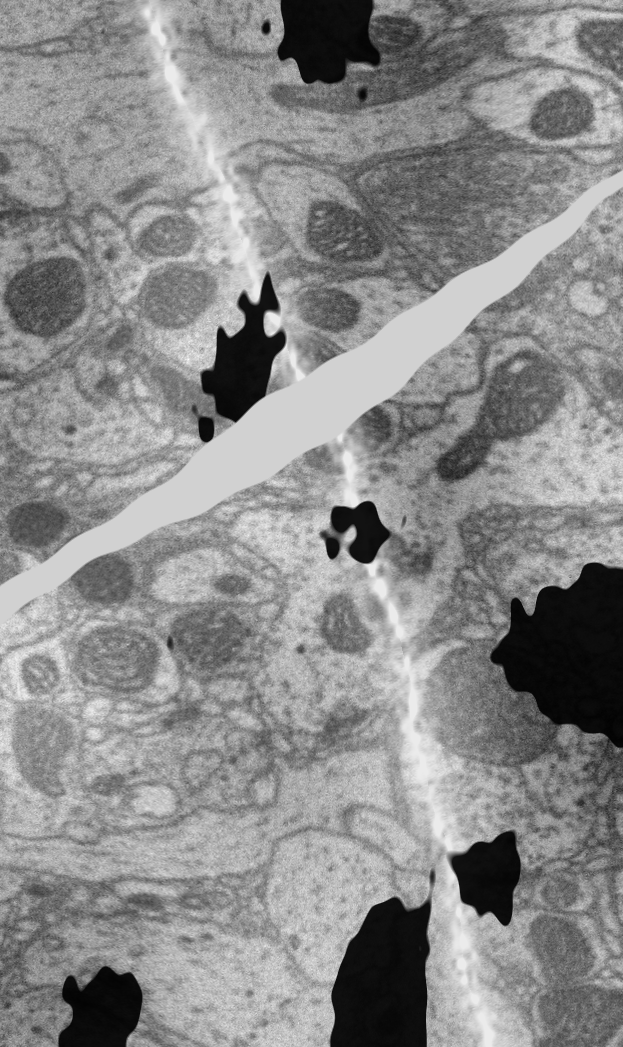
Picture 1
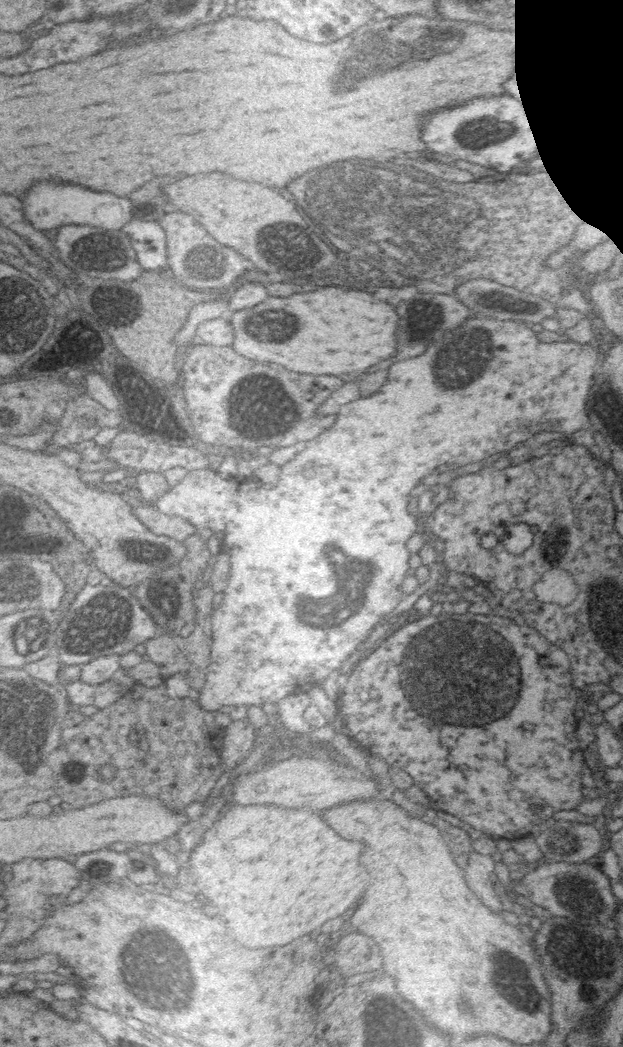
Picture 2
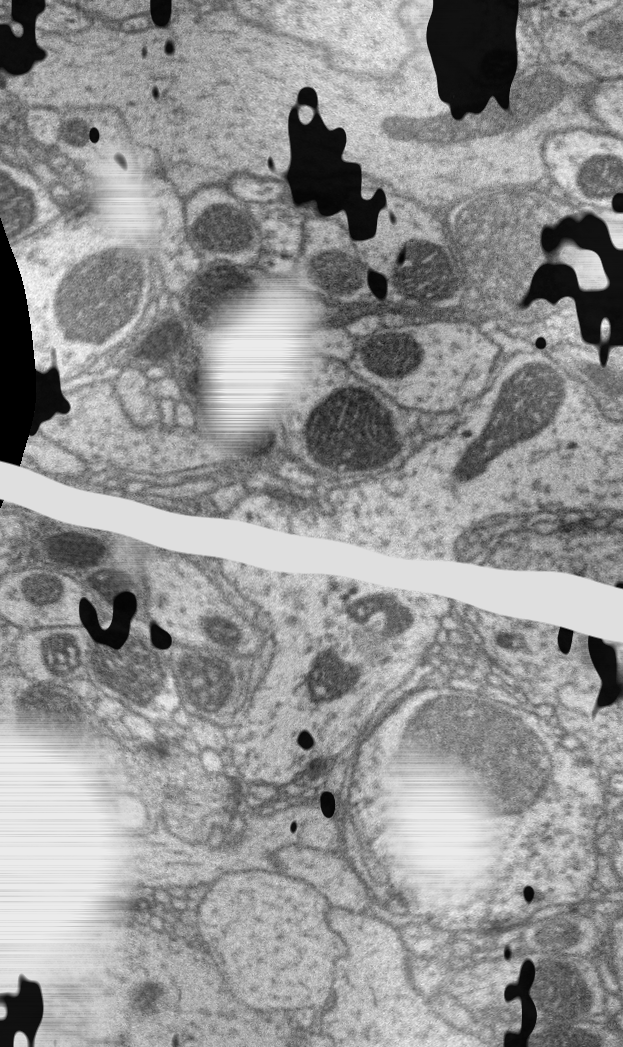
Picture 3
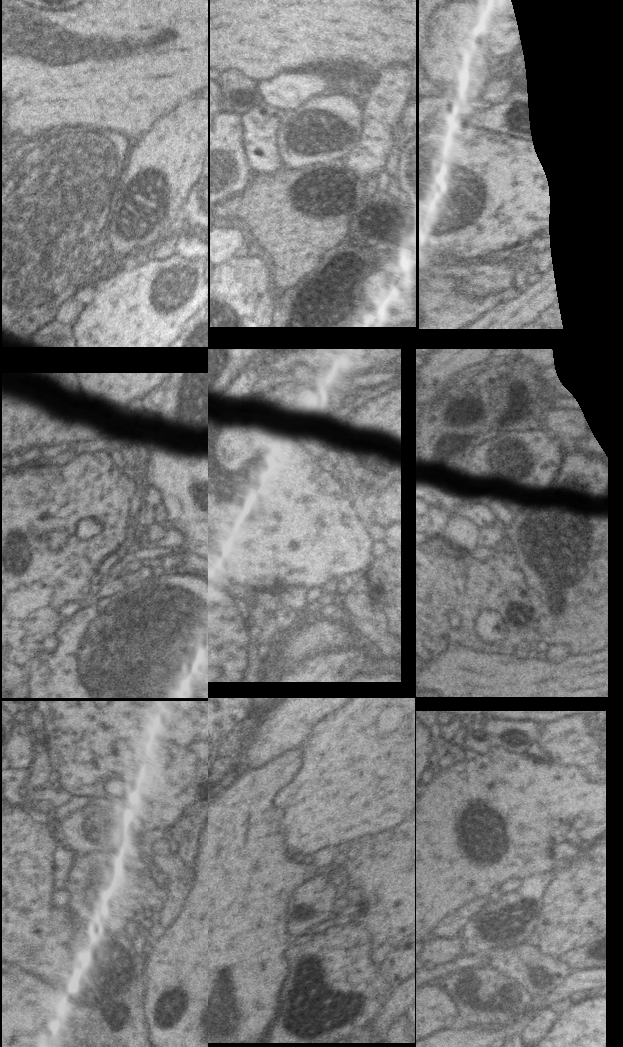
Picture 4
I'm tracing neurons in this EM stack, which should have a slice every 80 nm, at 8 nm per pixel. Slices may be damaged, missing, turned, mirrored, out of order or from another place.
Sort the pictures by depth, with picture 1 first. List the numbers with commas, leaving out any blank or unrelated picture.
1, 3, 4, 2

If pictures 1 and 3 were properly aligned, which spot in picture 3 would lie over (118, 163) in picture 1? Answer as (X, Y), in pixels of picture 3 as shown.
(187, 142)

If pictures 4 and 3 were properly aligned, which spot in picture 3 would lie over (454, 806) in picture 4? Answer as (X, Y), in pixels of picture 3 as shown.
(175, 976)

